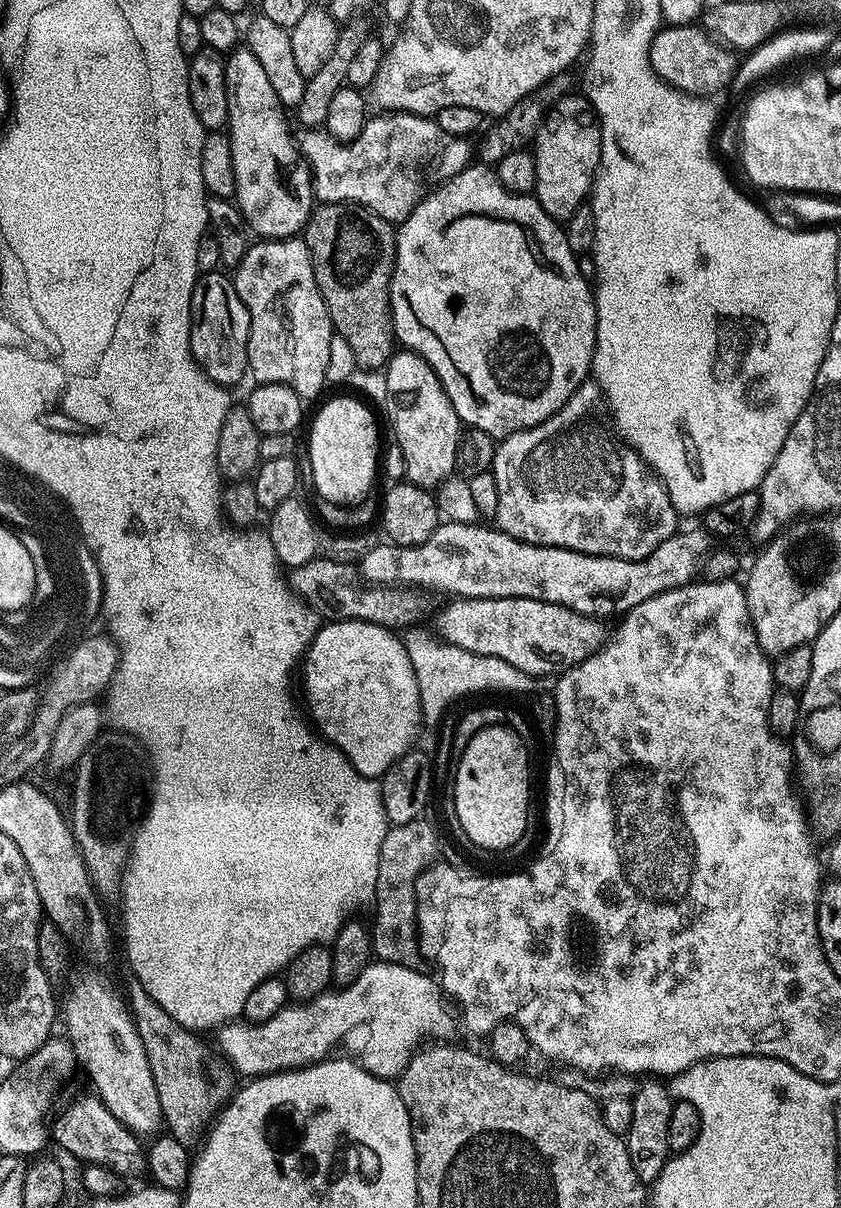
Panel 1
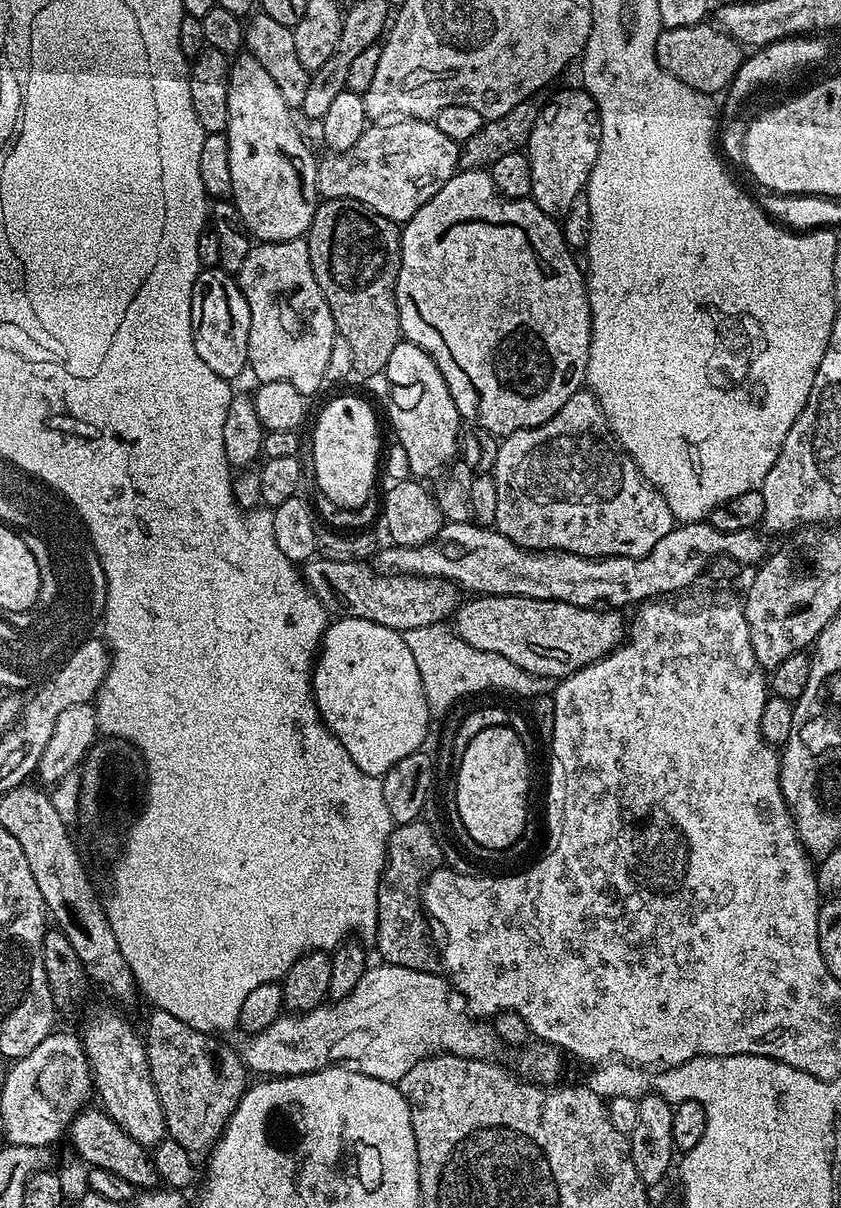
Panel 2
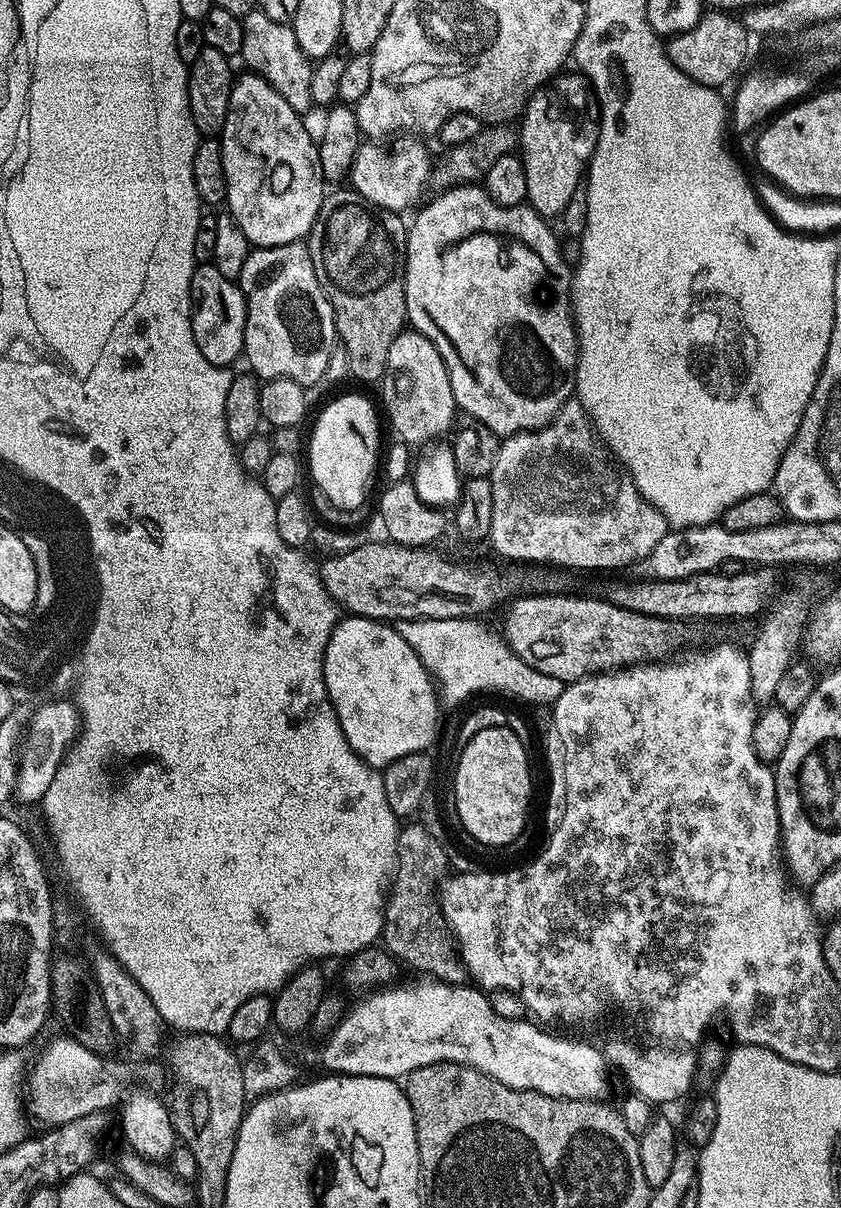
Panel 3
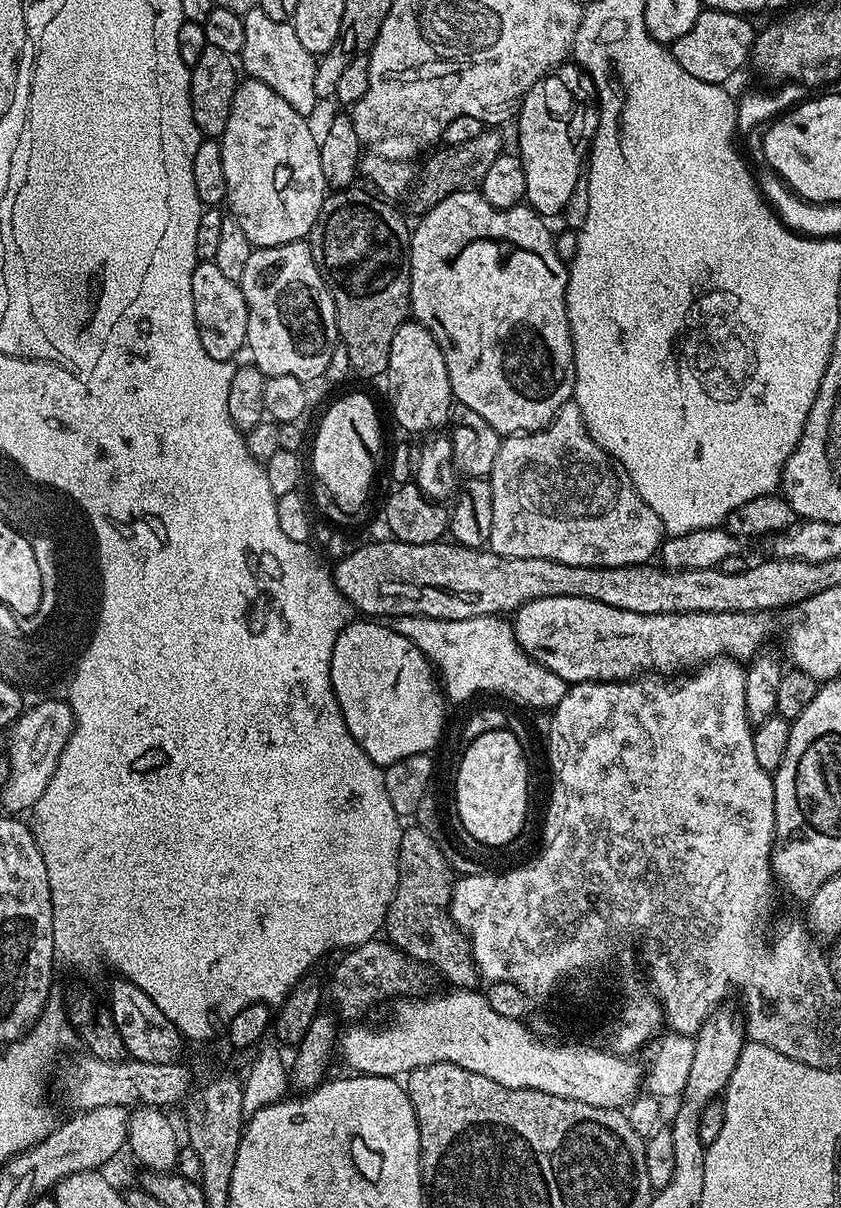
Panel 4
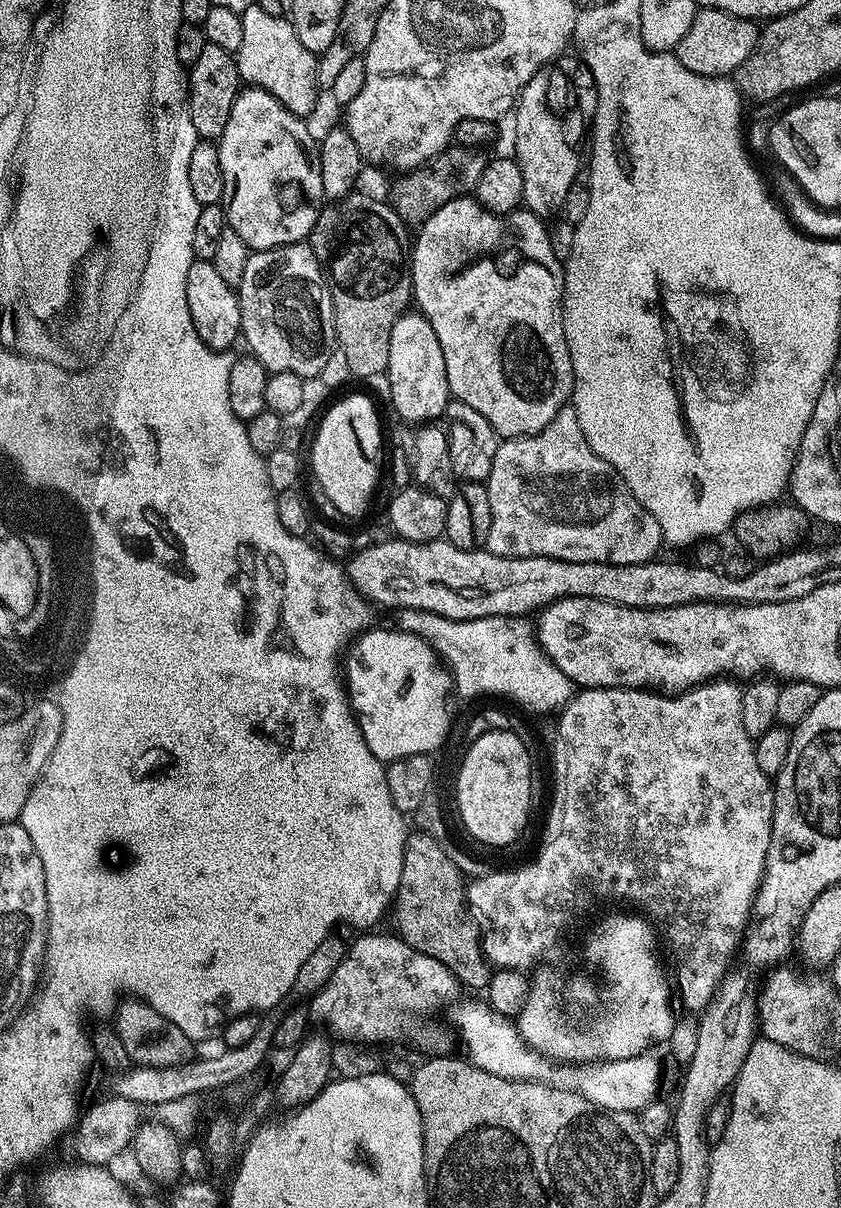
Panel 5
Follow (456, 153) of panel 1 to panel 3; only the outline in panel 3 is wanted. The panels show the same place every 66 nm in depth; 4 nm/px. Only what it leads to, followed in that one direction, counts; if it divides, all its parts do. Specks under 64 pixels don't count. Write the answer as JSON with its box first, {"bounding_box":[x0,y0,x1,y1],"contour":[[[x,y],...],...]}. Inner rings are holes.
{"bounding_box":[350,138,434,214],"contour":[[[396,138],[388,142],[361,143],[350,171],[351,187],[370,204],[397,214],[403,213],[424,192],[434,176],[434,156],[420,138]]]}

